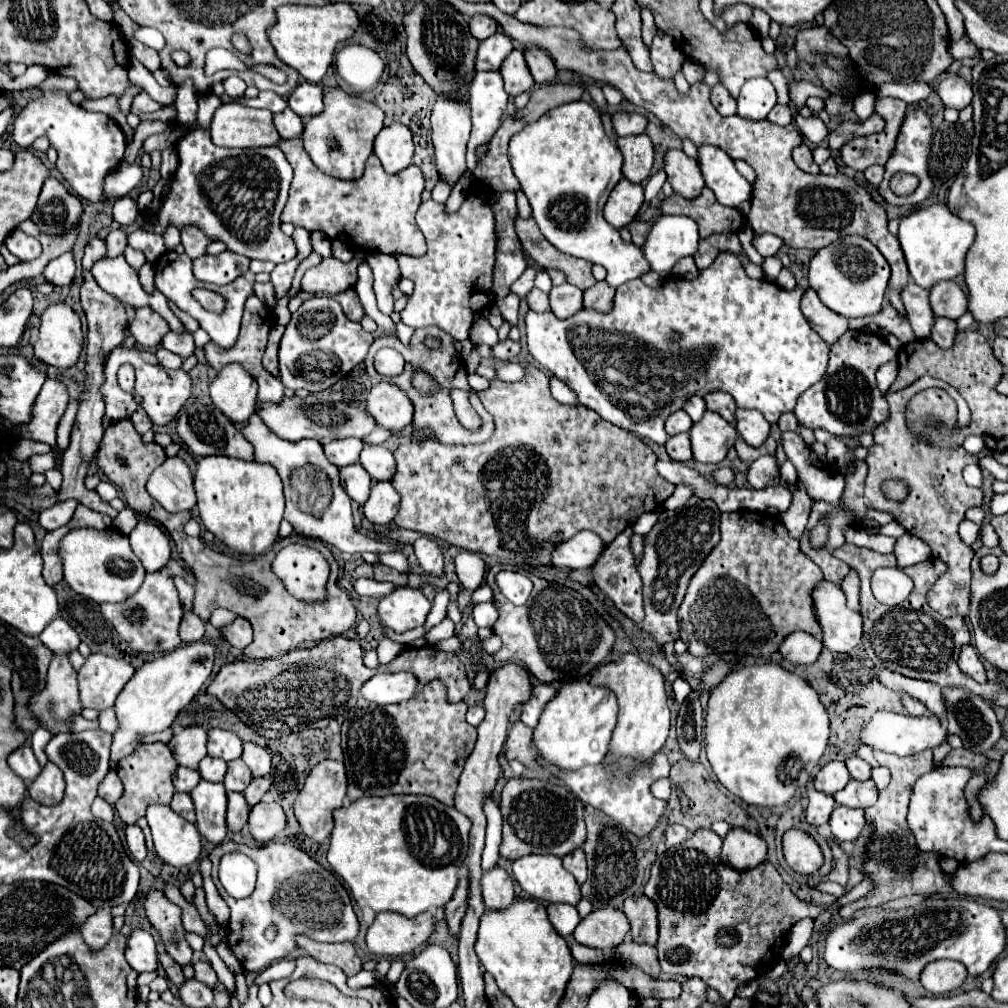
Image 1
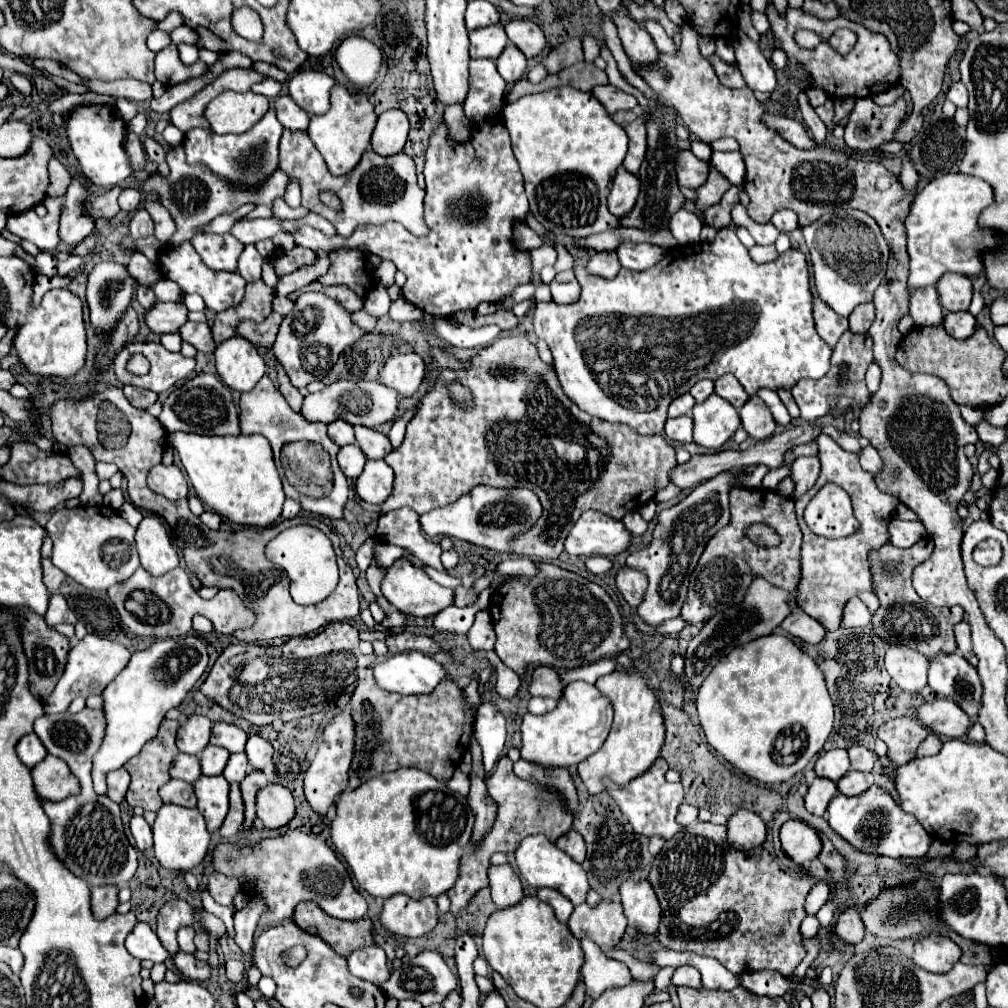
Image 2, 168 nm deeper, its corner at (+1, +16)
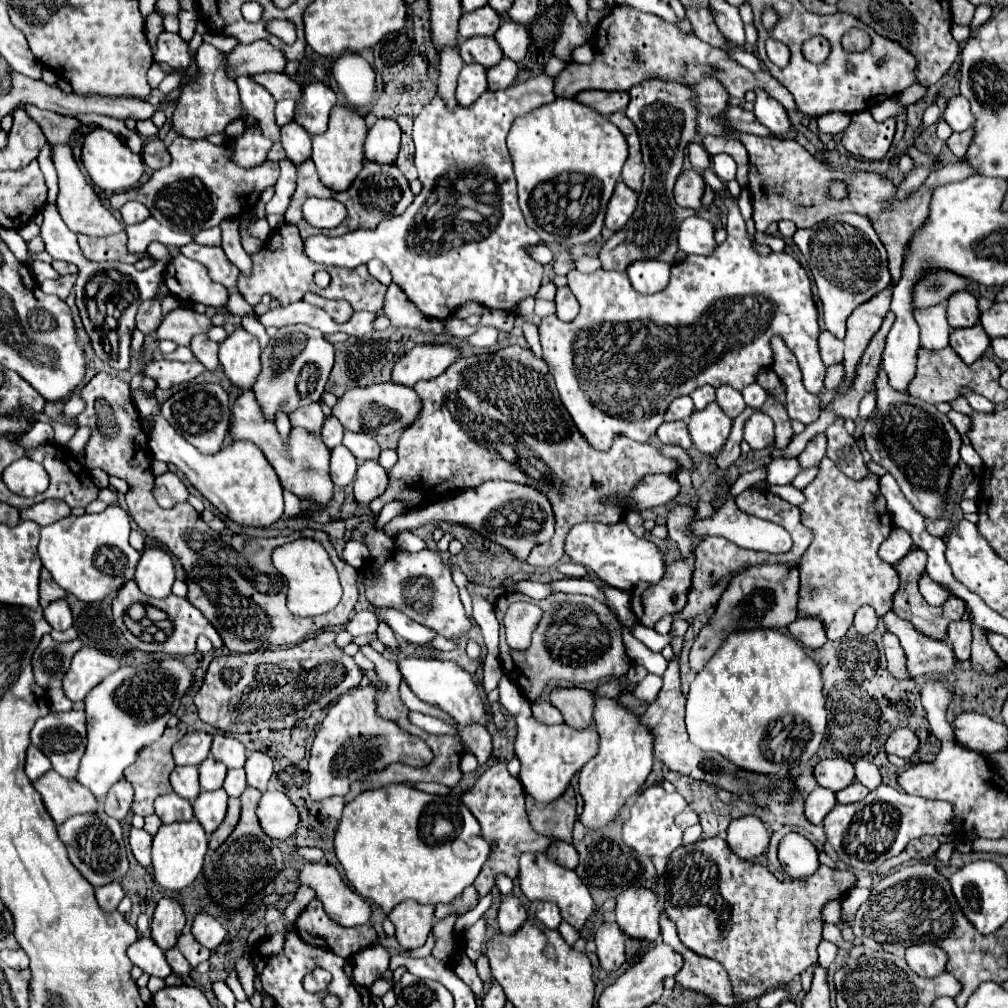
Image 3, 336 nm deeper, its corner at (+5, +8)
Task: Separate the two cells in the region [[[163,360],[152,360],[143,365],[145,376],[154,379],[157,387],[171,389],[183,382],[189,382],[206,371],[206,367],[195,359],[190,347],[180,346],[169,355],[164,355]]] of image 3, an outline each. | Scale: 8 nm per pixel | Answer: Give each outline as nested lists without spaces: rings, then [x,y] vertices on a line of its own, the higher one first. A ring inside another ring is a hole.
[[[180,346],[169,355],[164,355],[163,358],[170,361],[190,362],[195,359],[195,356],[190,347]]]
[[[194,359],[190,362],[179,362],[170,360],[152,360],[143,365],[145,376],[154,379],[157,387],[161,389],[171,389],[183,382],[189,382],[206,371],[206,367]]]

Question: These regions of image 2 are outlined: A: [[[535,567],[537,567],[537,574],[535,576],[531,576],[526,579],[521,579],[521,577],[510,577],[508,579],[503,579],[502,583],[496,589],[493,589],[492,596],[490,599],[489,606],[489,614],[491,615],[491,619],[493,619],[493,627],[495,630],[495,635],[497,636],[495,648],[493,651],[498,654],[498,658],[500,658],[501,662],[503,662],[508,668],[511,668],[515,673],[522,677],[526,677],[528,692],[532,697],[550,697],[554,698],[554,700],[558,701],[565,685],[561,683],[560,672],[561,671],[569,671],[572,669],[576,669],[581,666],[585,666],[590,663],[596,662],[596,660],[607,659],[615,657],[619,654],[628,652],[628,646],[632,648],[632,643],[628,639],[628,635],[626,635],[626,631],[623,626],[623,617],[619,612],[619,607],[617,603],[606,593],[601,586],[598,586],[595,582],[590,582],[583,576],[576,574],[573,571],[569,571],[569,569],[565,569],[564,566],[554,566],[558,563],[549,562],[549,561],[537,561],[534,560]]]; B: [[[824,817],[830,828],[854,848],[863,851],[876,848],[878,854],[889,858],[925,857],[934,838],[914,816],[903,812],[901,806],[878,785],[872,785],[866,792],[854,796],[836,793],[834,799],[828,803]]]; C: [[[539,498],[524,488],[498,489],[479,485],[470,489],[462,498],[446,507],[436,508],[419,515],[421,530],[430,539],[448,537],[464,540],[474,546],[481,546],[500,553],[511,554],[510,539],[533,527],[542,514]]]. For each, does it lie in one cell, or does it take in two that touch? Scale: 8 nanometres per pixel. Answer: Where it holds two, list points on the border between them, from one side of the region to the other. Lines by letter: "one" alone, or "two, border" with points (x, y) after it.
A: two, border (559, 672), (548, 664), (542, 664), (535, 666), (527, 676)
B: one
C: one

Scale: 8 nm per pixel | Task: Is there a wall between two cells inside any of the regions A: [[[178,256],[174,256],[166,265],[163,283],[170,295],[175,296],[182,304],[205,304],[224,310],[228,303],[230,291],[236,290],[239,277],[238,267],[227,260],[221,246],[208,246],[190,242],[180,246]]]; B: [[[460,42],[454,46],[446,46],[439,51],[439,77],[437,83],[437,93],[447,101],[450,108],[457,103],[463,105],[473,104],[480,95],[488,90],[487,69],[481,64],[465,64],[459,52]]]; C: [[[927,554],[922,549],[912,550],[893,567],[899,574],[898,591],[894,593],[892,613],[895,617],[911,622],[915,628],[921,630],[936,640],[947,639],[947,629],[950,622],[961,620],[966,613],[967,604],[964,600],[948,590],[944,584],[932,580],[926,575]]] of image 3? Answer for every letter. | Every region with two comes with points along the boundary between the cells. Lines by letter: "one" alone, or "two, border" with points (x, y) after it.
A: two, border (180, 253), (199, 261), (215, 281), (223, 284), (230, 290)
B: two, border (464, 63), (456, 78), (454, 99), (457, 102)
C: two, border (925, 575), (918, 579), (918, 588), (928, 603), (939, 605), (950, 592)

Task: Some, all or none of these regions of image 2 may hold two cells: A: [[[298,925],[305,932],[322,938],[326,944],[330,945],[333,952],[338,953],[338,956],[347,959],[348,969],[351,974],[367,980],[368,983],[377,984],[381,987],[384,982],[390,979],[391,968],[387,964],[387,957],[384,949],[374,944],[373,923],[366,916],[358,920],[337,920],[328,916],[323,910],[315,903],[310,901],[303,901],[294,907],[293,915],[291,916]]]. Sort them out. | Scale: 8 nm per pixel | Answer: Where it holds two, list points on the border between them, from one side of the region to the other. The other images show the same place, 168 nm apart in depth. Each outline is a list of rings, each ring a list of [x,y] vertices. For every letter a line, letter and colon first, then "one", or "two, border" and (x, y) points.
A: two, border (373, 944), (358, 947), (347, 959)

